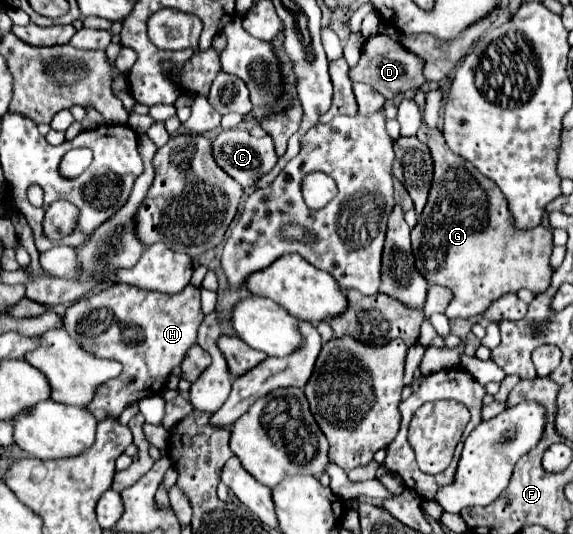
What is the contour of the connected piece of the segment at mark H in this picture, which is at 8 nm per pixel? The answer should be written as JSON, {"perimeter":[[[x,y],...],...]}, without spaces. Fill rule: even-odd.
{"perimeter":[[[115,284],[109,288],[91,294],[91,298],[81,298],[73,306],[67,308],[63,322],[65,330],[79,340],[79,344],[99,356],[111,358],[123,364],[123,372],[105,382],[93,402],[87,406],[97,420],[119,418],[119,414],[133,402],[139,402],[151,394],[155,394],[167,384],[169,374],[177,368],[185,356],[185,352],[197,344],[197,330],[203,320],[203,312],[199,306],[199,288],[187,286],[179,294],[161,294],[147,292],[127,284]],[[91,312],[91,332],[87,332]]]}

